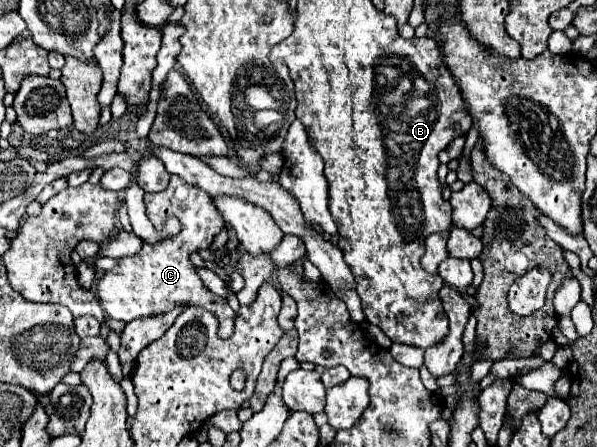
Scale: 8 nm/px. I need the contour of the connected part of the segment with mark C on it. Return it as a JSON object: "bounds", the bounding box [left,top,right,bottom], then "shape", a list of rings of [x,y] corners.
{"bounds":[97,235,235,335],"shape":[[[175,235],[175,239],[165,237],[159,245],[143,245],[143,251],[135,257],[123,257],[119,265],[103,273],[103,277],[97,283],[97,295],[103,311],[111,319],[129,323],[137,317],[171,311],[175,305],[197,305],[215,313],[215,317],[219,319],[219,335],[231,335],[235,311],[227,305],[223,297],[217,297],[215,293],[203,287],[201,279],[195,273],[195,265],[191,265],[189,261],[191,251],[195,249],[183,245],[179,235]]]}

